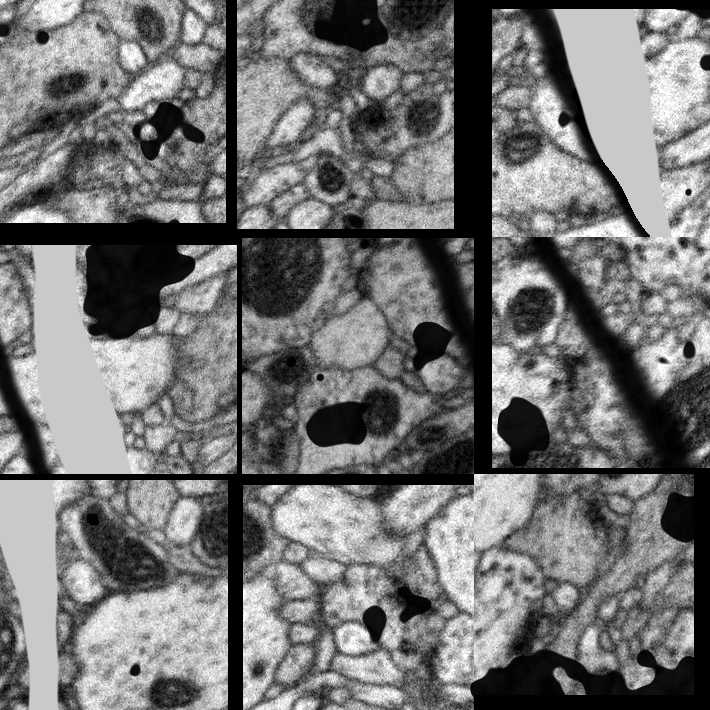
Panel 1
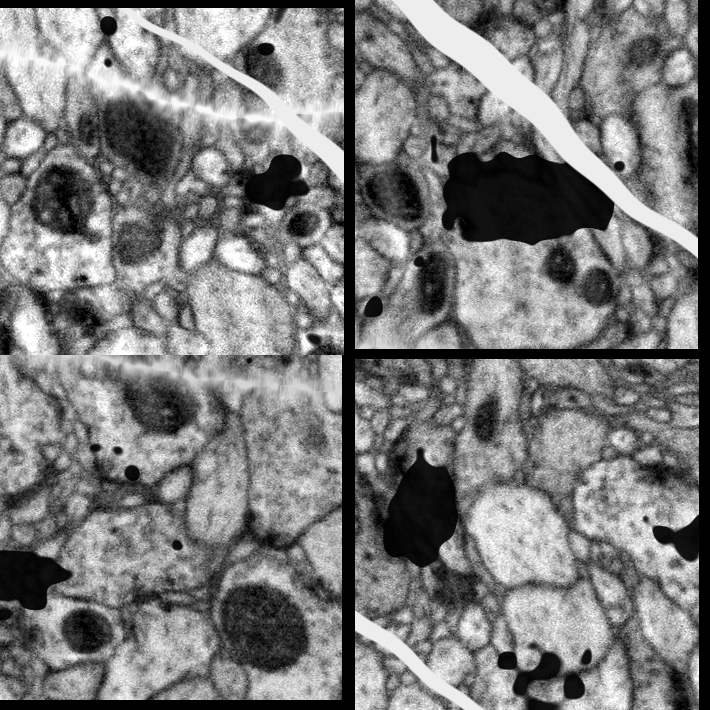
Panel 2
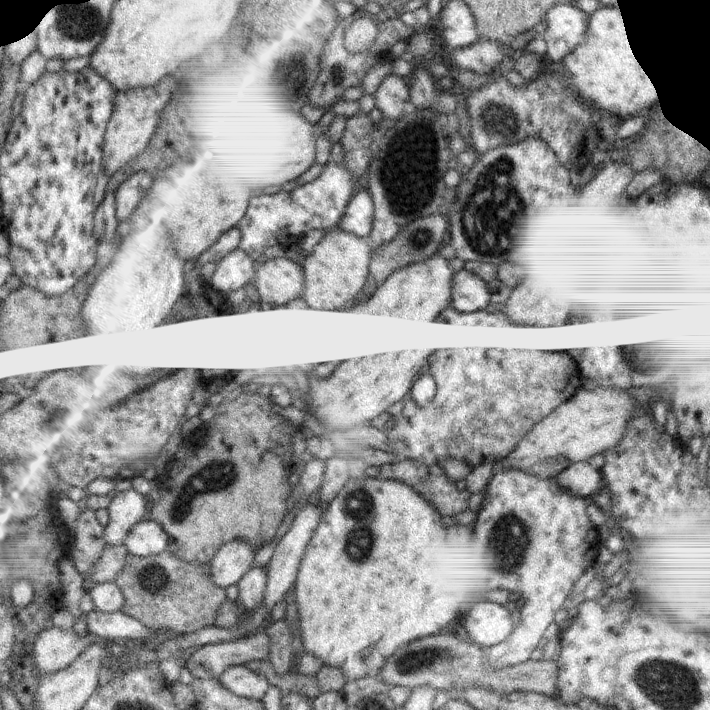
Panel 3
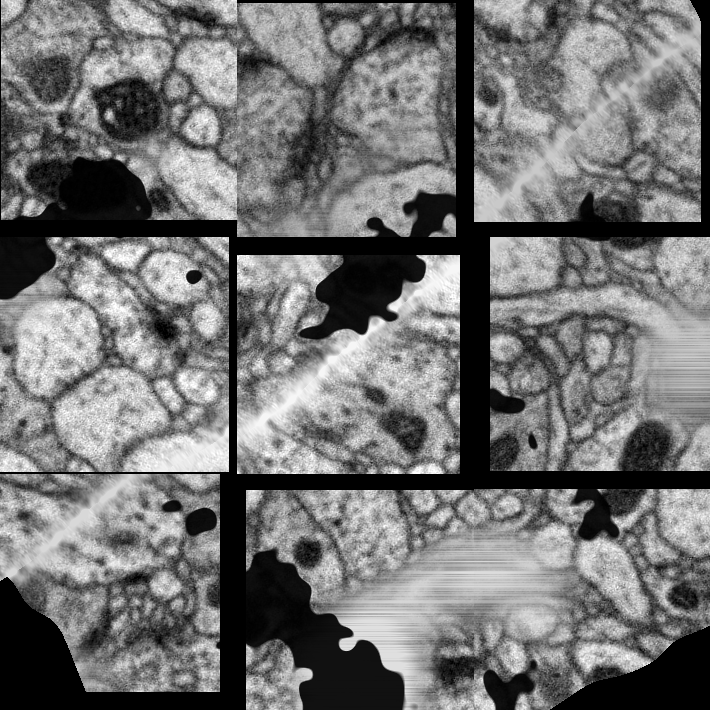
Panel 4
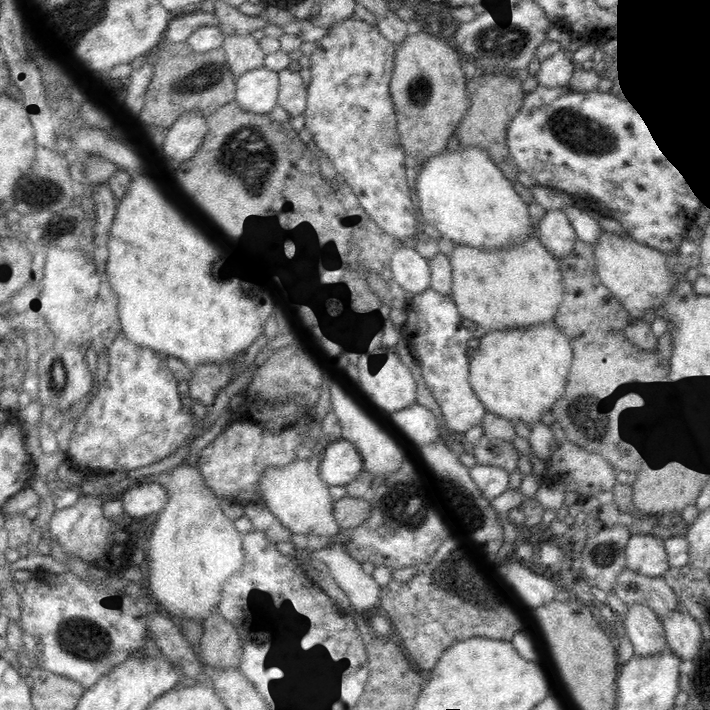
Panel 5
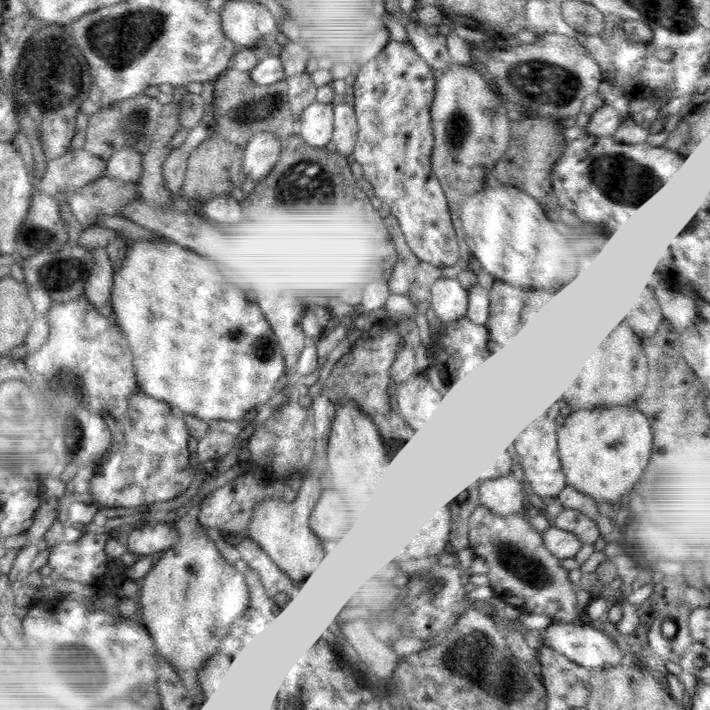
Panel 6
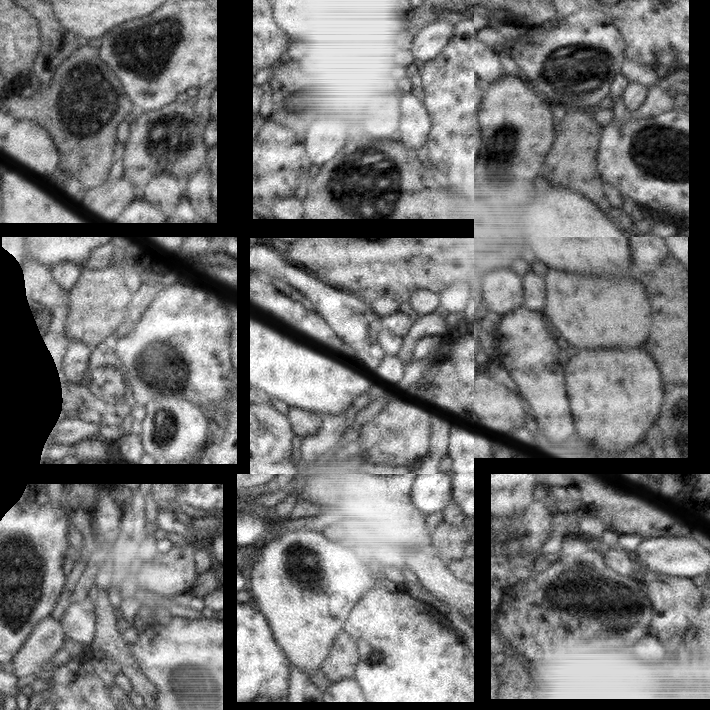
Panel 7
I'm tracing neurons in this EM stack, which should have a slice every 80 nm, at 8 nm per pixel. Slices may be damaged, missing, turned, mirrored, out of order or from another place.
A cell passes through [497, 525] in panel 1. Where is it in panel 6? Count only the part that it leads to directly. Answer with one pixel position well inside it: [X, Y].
[505, 230]

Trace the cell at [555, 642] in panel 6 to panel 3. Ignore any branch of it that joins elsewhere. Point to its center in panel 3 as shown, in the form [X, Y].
[459, 26]

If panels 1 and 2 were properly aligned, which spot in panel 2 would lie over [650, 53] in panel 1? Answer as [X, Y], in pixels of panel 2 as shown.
[512, 641]

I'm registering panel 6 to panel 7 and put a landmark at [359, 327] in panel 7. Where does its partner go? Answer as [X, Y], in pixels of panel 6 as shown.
[288, 316]

